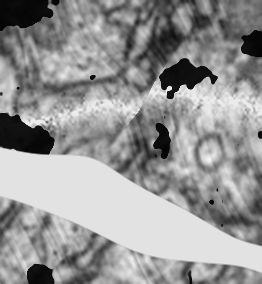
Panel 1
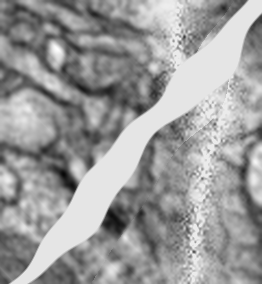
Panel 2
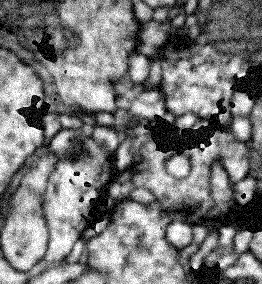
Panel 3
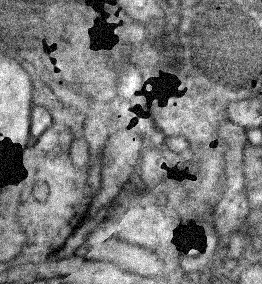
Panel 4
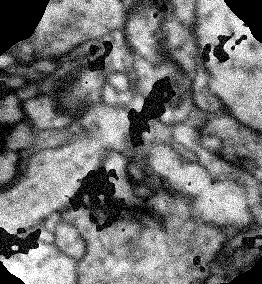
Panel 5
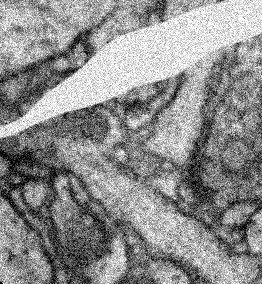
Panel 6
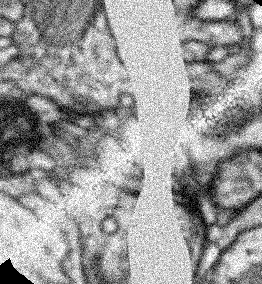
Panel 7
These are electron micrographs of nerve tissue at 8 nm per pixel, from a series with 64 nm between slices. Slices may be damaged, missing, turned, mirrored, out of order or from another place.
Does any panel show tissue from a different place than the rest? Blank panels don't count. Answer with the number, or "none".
none

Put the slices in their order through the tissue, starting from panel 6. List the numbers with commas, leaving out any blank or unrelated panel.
6, 5, 2, 7, 4, 3, 1

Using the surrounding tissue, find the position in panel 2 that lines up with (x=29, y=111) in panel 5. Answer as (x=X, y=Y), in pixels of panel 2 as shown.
(x=52, y=47)

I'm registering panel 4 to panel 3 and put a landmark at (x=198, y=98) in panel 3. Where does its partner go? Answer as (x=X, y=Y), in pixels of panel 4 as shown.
(x=188, y=122)

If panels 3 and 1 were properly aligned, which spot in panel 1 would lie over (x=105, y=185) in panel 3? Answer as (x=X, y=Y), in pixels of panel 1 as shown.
(x=141, y=133)

